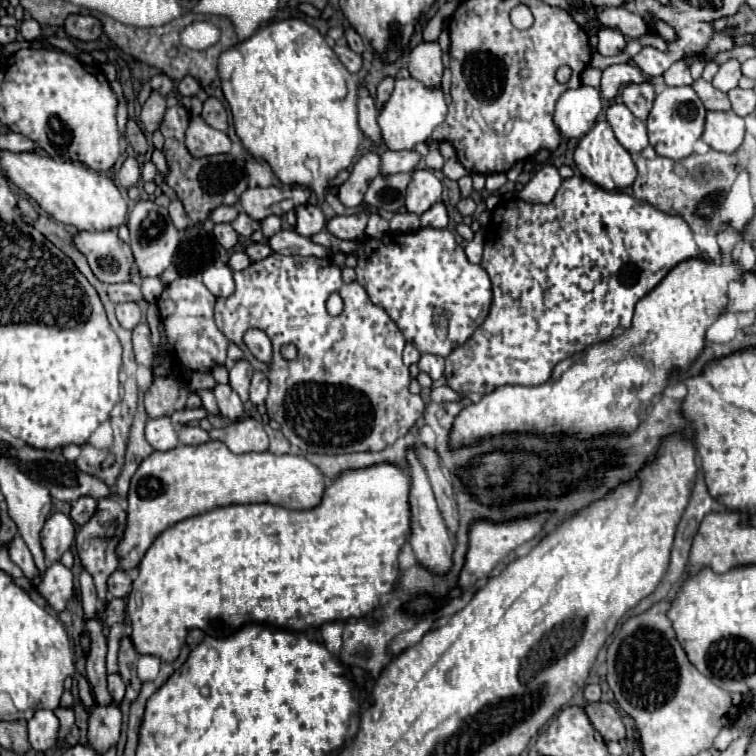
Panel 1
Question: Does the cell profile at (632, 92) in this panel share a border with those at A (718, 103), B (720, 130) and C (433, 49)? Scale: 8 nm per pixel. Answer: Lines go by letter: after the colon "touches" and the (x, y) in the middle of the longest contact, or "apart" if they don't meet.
A: apart
B: apart
C: apart

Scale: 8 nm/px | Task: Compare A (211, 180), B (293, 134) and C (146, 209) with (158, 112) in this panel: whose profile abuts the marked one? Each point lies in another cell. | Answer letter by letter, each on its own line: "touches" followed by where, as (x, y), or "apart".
A: touches (162, 118)
B: apart
C: apart

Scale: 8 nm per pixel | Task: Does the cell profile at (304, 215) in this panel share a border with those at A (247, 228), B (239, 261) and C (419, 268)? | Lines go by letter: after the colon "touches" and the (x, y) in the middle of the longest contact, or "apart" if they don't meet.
A: apart
B: apart
C: touches (318, 232)

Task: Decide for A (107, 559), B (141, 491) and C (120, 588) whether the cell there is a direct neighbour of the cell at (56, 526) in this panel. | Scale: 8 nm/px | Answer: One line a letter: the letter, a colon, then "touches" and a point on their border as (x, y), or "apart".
A: touches (74, 538)
B: apart
C: apart

